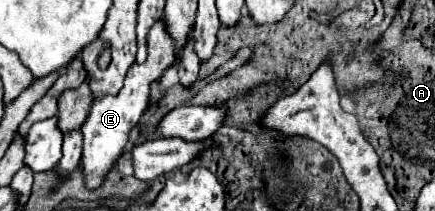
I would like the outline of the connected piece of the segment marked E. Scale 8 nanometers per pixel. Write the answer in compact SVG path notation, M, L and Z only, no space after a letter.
M163 19L155 21L155 25L151 27L149 35L147 35L147 47L149 47L149 55L147 61L143 65L133 63L131 71L127 71L125 75L125 85L121 87L121 91L113 97L113 95L103 95L99 99L93 99L91 109L89 109L89 117L81 127L83 133L83 157L81 157L81 165L85 171L85 183L89 189L99 187L101 181L105 179L107 171L111 169L111 165L121 157L127 139L129 139L129 131L133 129L133 125L137 125L139 117L147 111L149 107L149 97L151 97L151 85L155 81L161 79L161 75L173 67L173 63L177 61L175 57L175 43L171 43L171 35L167 35L167 25L163 23Z

